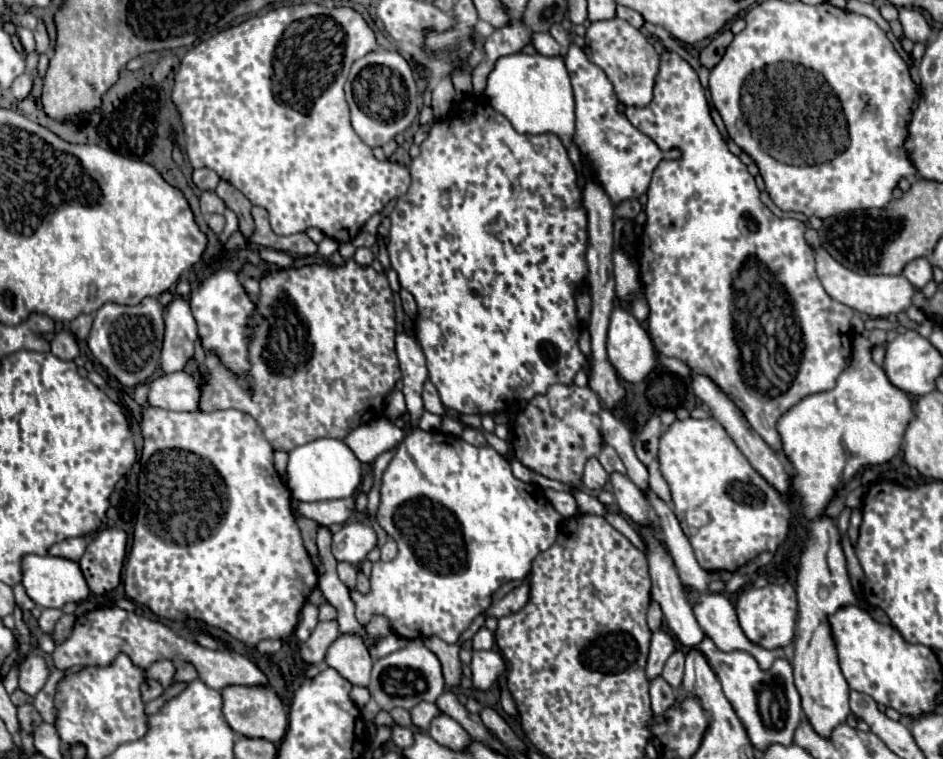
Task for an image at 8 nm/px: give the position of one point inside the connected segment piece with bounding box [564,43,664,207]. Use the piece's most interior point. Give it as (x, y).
(622, 159)

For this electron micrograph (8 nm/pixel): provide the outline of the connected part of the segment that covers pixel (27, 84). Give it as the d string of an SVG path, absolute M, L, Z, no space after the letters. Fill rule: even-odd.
M24 73L22 77L18 77L18 81L14 81L14 85L10 87L10 93L12 93L18 101L26 99L26 97L30 95L30 91L32 91L32 75L30 75L30 73Z

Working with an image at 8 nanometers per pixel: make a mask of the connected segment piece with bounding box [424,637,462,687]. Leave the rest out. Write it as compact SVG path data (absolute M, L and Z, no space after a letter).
M426 637L424 639L426 647L440 659L440 665L442 665L442 673L444 673L444 681L448 687L454 687L460 683L460 657L458 657L458 651L460 651L460 643L446 643L442 641L440 637Z

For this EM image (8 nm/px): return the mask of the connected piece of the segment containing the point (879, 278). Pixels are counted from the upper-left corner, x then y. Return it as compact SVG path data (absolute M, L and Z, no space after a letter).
M822 247L816 249L816 273L818 273L818 279L824 285L826 293L834 301L838 301L842 305L848 305L850 309L854 309L858 313L864 313L868 317L888 317L892 313L906 311L912 303L914 287L902 275L892 277L892 275L860 275L860 273L854 273L854 271L846 269L844 265L840 265Z

